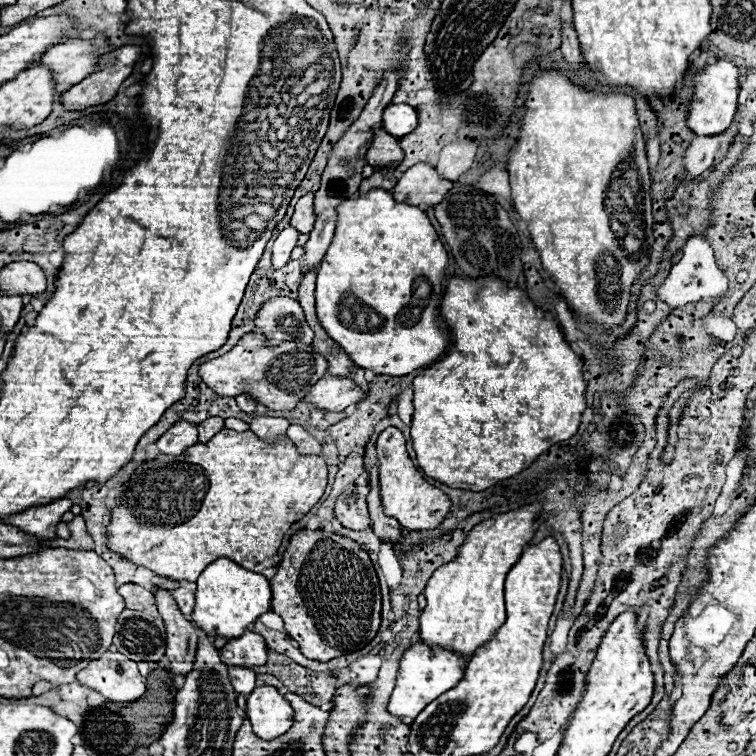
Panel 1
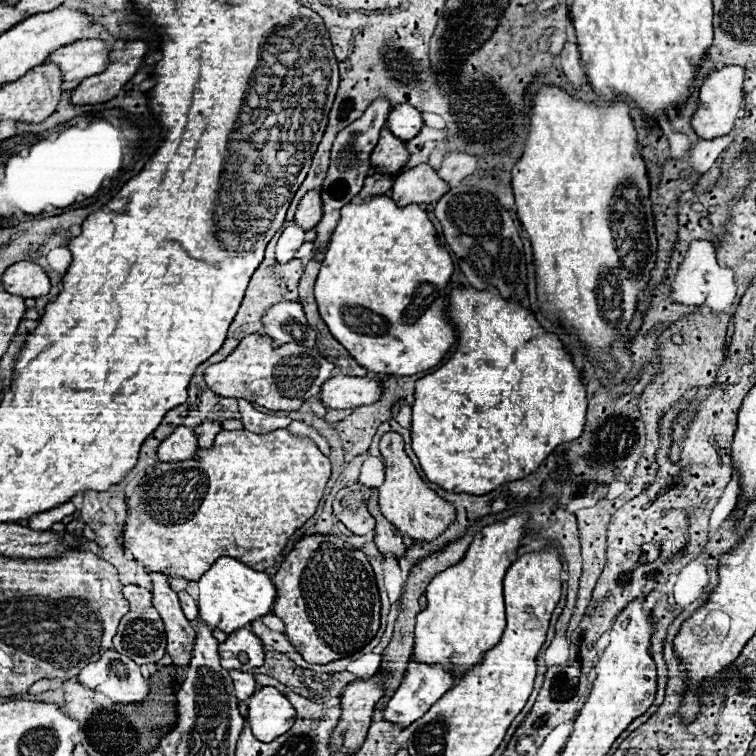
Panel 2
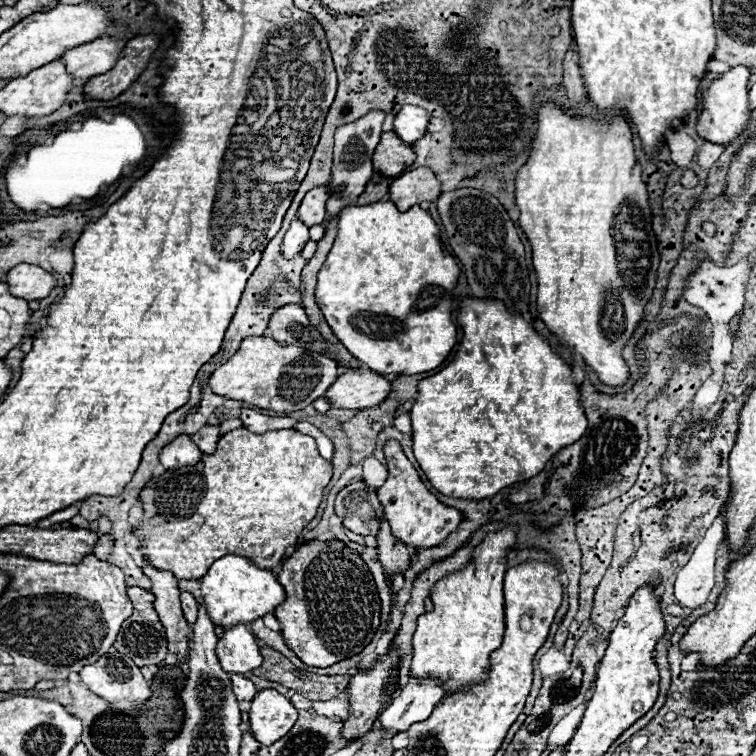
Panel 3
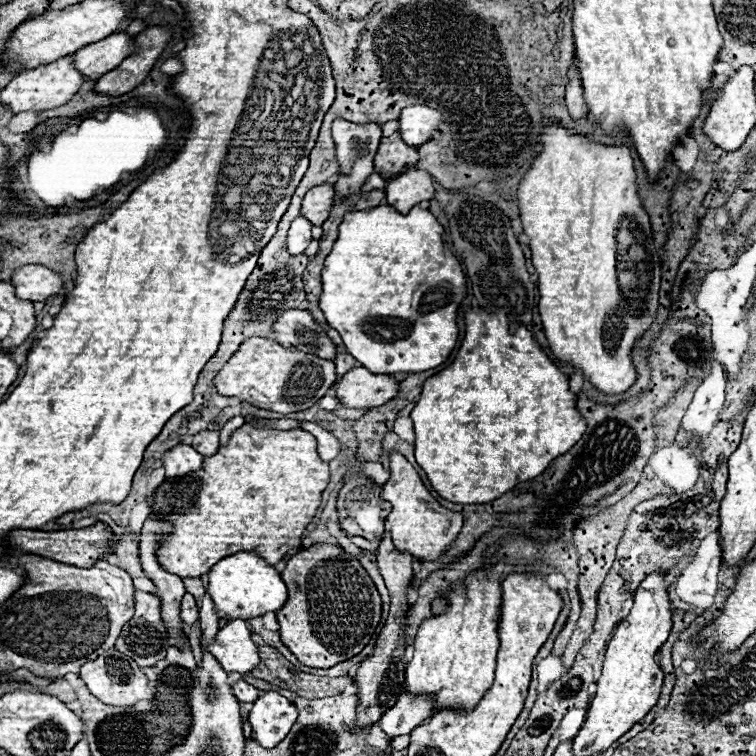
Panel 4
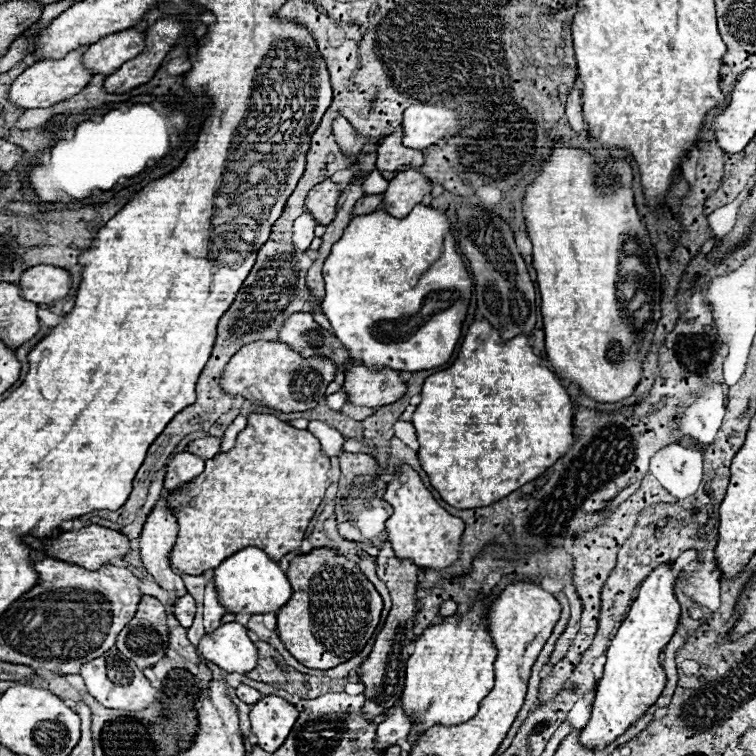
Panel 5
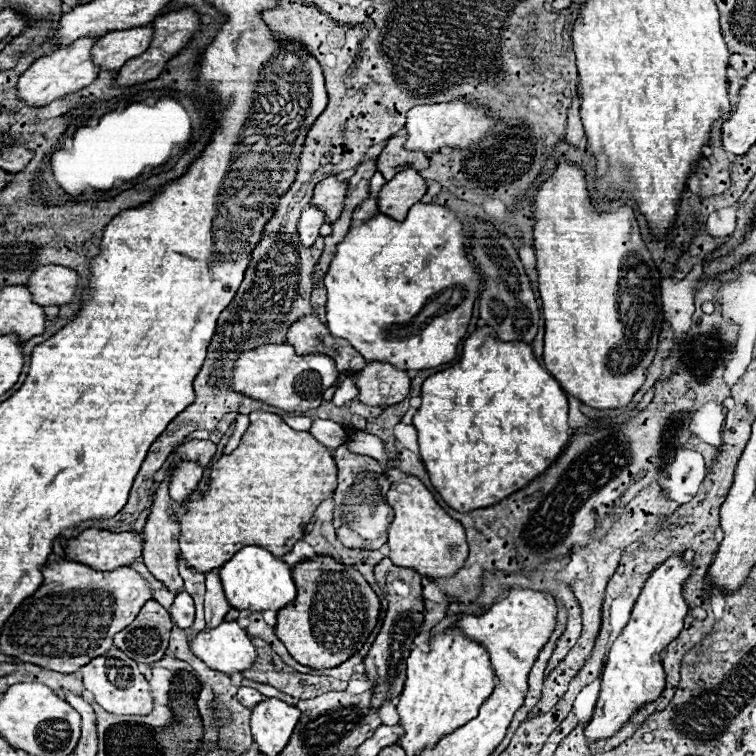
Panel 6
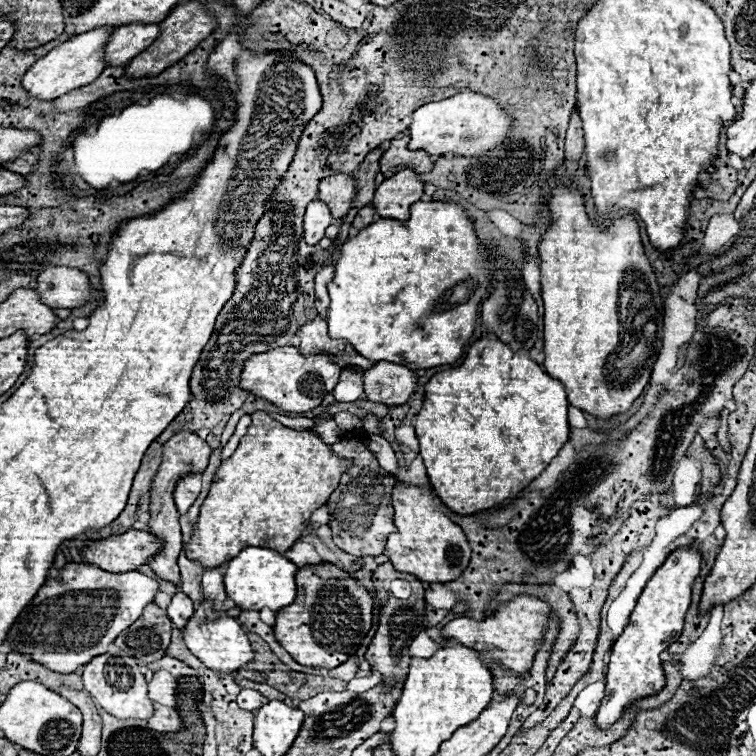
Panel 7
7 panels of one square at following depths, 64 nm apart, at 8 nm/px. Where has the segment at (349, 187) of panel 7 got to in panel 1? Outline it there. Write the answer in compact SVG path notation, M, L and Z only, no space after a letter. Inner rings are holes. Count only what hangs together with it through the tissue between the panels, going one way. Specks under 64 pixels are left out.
M308 192L304 198L298 200L296 204L296 212L290 220L290 224L294 228L298 228L298 232L308 234L314 226L314 192Z

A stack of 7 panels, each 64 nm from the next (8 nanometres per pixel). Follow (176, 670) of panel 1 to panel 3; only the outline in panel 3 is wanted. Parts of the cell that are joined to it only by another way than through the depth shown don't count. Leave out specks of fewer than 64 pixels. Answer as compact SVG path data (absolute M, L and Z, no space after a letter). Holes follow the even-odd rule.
M144 560L142 570L152 580L152 592L156 596L154 606L166 628L168 650L174 652L182 660L186 656L186 652L190 650L188 646L190 646L190 638L192 638L192 628L188 626L188 622L182 616L178 578L172 572L156 570L148 560Z

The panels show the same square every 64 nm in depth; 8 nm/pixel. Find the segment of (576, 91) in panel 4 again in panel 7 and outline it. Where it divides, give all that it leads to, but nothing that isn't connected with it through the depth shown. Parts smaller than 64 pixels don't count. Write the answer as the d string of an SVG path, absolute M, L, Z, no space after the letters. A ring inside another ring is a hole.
M574 110L574 114L570 116L570 126L568 126L568 132L566 132L566 148L564 148L566 160L578 162L578 160L580 160L580 156L582 156L582 150L584 150L582 122L580 122L578 112Z

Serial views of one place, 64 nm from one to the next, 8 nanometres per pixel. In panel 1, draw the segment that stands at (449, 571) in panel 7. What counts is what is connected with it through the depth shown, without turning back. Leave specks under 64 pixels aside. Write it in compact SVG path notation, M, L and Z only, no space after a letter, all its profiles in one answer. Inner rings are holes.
M386 428L376 442L376 454L380 460L380 498L384 514L396 518L400 526L408 532L436 530L448 516L452 502L442 490L430 486L418 472L418 468L412 464L406 452L406 440L402 432L398 428Z

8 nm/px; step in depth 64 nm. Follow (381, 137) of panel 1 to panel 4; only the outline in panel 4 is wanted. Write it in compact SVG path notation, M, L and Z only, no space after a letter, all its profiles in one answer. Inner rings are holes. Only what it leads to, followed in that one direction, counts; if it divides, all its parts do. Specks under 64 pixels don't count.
M394 132L392 136L380 140L380 148L378 148L378 154L374 160L374 168L380 176L392 178L398 172L402 172L406 166L408 168L416 166L414 164L414 152L416 152L416 148L404 144L400 138L400 132Z

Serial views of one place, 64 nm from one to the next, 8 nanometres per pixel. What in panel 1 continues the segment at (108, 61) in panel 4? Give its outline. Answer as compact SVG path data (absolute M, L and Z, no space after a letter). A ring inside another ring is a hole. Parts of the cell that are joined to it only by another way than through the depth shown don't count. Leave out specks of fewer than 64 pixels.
M68 40L56 44L40 60L42 66L48 66L54 72L58 84L78 84L78 80L84 80L90 72L98 70L98 62L98 48L90 40Z

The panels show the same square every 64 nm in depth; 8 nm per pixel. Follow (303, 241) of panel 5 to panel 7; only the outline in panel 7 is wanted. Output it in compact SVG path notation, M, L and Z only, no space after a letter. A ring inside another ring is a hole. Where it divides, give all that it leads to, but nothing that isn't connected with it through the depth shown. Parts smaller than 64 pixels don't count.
M314 200L306 208L304 216L304 238L308 244L318 244L324 238L324 230L334 222L330 208L322 200Z

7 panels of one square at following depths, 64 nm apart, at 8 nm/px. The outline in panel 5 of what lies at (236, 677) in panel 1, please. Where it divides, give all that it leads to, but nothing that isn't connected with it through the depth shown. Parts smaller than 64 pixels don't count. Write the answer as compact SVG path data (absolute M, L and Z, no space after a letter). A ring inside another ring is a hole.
M240 684L240 686L236 688L236 694L238 694L238 698L240 698L242 702L246 702L246 704L256 704L256 702L262 698L262 694L260 694L258 690L254 690L254 688L250 688L250 686L244 686L244 684Z

